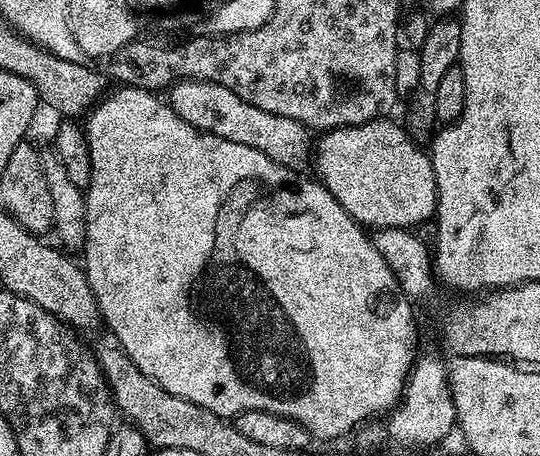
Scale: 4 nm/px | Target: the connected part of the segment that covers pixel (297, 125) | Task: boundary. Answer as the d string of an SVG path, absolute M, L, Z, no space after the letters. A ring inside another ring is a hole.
M175 80L168 89L168 103L184 122L196 126L201 132L216 138L228 138L228 142L240 142L240 146L252 146L252 150L268 154L268 158L280 162L285 168L302 170L309 160L311 163L312 136L306 125L292 118L268 114L268 110L244 102L240 94L232 94L228 86L207 80Z

